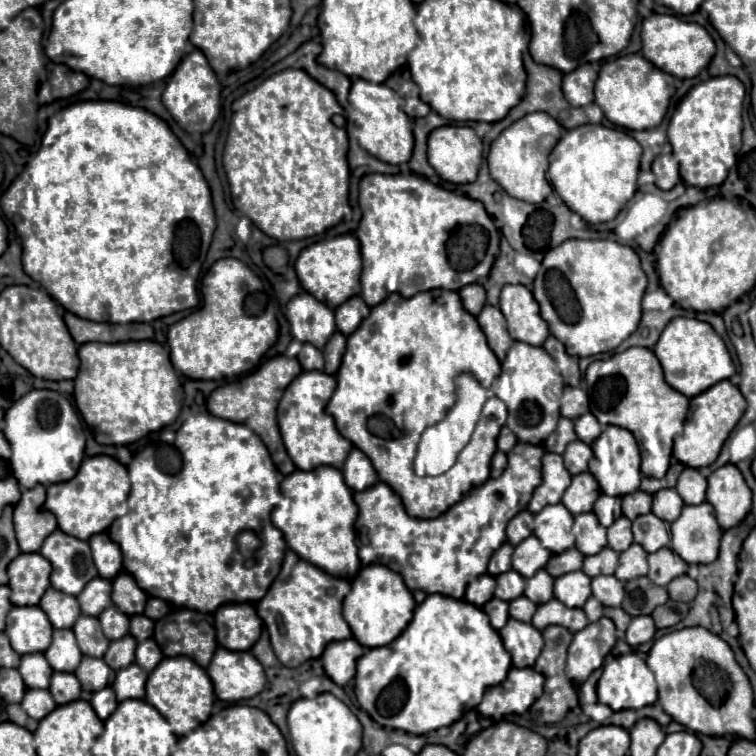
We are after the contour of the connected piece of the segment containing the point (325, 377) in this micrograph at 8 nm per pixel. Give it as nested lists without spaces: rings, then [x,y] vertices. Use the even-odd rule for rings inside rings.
[[[302,372],[284,390],[278,404],[278,426],[282,432],[288,456],[300,470],[310,470],[316,466],[342,468],[346,456],[352,450],[350,440],[346,440],[334,424],[332,416],[324,416],[324,408],[336,388],[336,378],[326,372]]]

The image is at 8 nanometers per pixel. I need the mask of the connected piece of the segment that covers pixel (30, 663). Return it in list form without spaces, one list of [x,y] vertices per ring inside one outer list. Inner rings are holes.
[[[24,654],[18,672],[24,678],[24,684],[28,688],[48,688],[50,684],[50,676],[52,676],[52,668],[48,664],[48,660],[44,658],[44,654]]]

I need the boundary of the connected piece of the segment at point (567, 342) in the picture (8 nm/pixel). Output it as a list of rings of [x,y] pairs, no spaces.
[[[566,240],[558,248],[546,252],[540,268],[544,280],[544,294],[538,294],[538,276],[534,280],[534,298],[540,304],[542,318],[548,322],[550,332],[562,340],[570,356],[594,356],[618,348],[640,324],[642,296],[646,290],[646,274],[640,266],[638,254],[630,246],[622,246],[614,240]]]

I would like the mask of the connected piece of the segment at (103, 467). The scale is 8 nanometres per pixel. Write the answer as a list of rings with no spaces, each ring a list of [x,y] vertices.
[[[110,456],[84,458],[80,466],[80,476],[76,474],[68,482],[48,486],[46,508],[54,512],[58,528],[68,536],[78,536],[78,540],[88,540],[90,536],[108,530],[108,526],[128,512],[126,498],[130,492],[130,476],[126,468]]]

